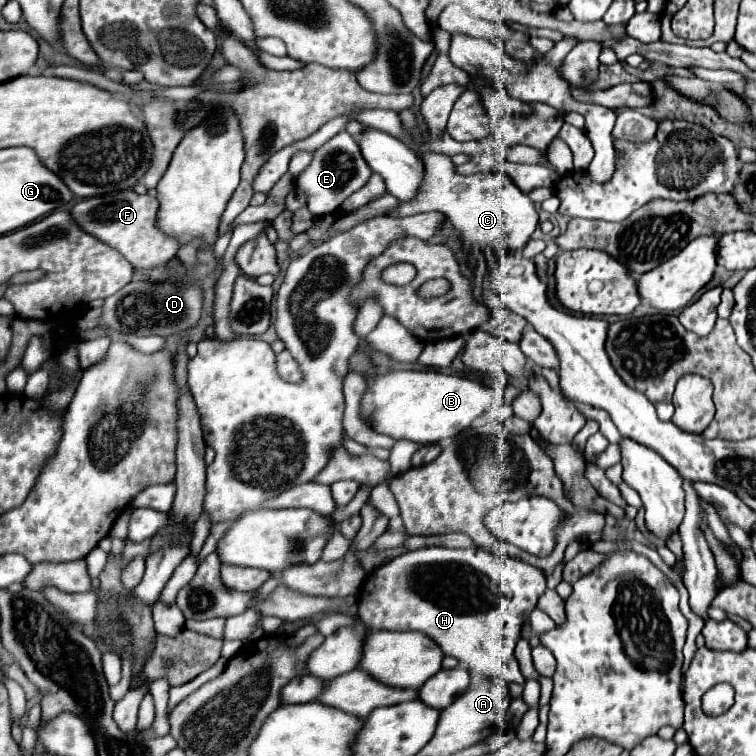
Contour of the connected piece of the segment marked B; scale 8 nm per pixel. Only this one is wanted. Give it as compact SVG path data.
M393 371L373 377L373 387L369 379L369 389L361 403L361 415L379 433L429 445L459 435L473 419L501 403L503 393L467 377L445 375L439 371Z

